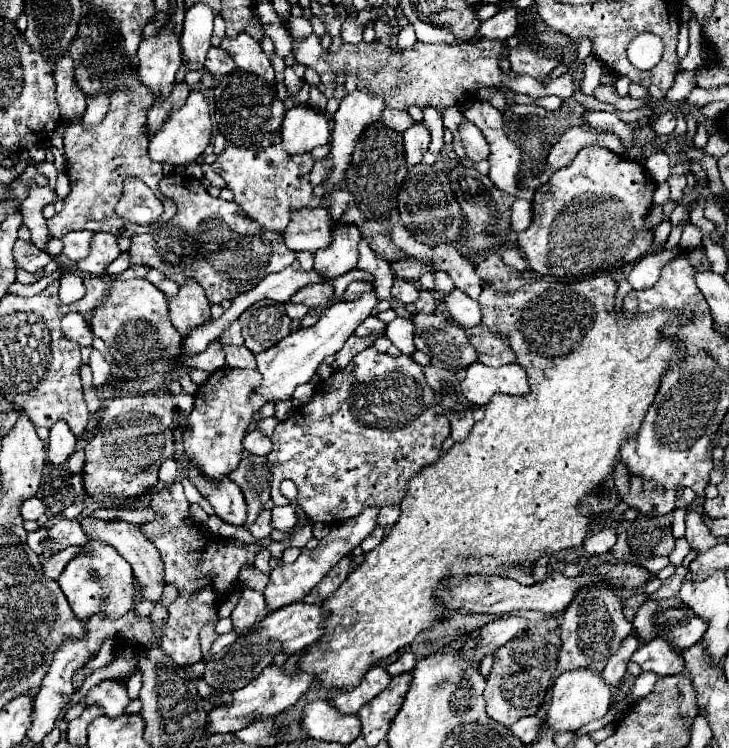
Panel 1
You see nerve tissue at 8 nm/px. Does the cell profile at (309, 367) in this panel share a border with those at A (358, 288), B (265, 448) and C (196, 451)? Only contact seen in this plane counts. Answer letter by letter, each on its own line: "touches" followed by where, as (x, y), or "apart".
A: touches (359, 296)
B: apart
C: touches (259, 384)

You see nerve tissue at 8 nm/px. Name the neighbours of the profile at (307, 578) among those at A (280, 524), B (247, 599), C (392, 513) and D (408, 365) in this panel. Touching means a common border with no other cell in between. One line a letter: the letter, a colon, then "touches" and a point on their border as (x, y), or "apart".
A: apart
B: touches (265, 602)
C: touches (376, 517)
D: touches (356, 515)

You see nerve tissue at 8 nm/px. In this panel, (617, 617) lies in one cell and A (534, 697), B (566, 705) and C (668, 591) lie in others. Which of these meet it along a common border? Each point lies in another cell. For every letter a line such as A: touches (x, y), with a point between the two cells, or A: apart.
A: touches (557, 660)
B: touches (581, 667)
C: apart

